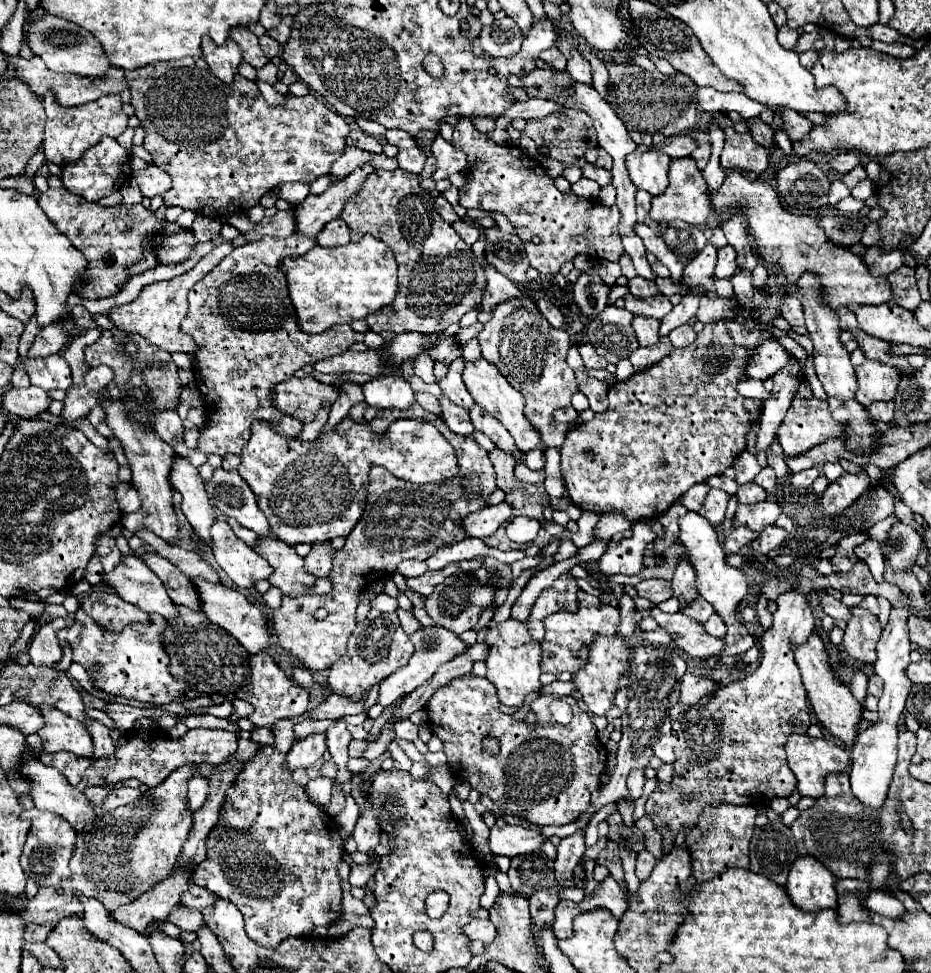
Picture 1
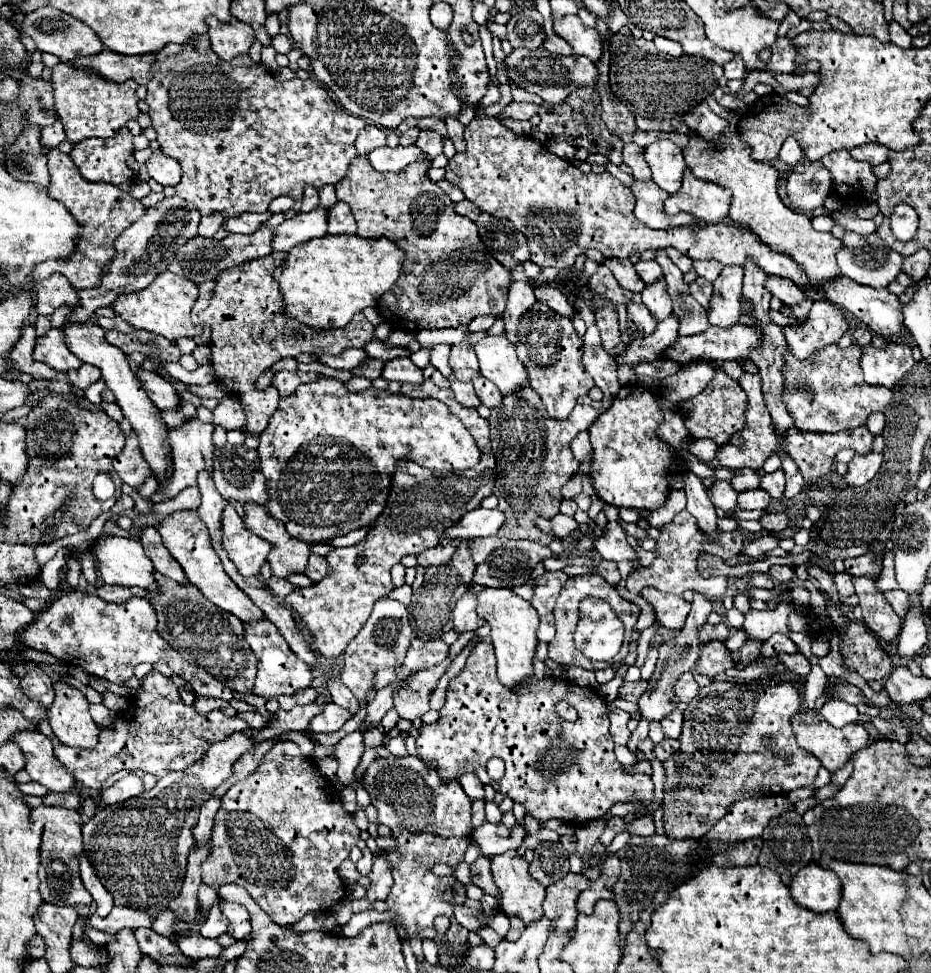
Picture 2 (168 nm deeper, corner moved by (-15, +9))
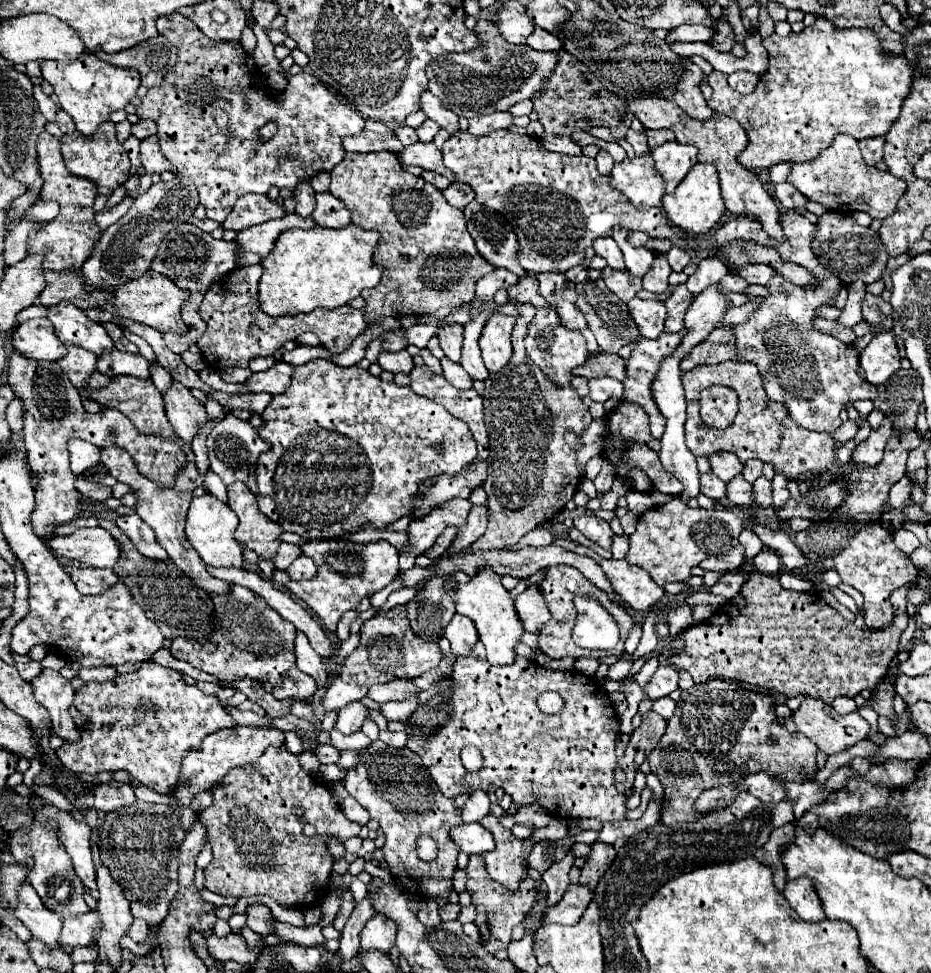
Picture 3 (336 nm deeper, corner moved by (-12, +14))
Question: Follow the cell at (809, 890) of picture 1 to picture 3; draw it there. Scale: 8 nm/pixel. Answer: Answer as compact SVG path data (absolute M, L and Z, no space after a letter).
M806 878L790 880L784 888L784 898L788 900L788 904L796 910L796 914L804 922L820 922L826 918L824 910L820 906L818 894L816 894L812 882L808 882Z

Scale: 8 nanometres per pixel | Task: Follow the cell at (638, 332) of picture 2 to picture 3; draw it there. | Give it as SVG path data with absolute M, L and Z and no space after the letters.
M632 298L628 302L628 310L644 338L660 336L660 332L664 330L664 320L666 320L666 306L662 302Z

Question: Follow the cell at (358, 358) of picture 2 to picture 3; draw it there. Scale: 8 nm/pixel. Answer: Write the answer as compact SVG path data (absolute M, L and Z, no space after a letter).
M296 346L292 350L286 350L282 352L282 362L286 364L292 364L292 366L300 366L300 364L306 364L314 358L328 358L328 350L324 346Z

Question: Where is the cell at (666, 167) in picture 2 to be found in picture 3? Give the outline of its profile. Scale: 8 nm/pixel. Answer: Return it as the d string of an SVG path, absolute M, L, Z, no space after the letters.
M666 142L666 144L650 150L650 154L652 154L662 178L666 180L666 192L674 192L676 186L690 172L690 168L698 162L696 160L698 148L684 146L678 142Z

